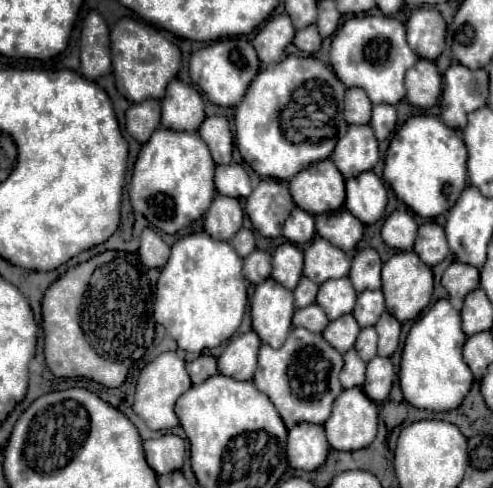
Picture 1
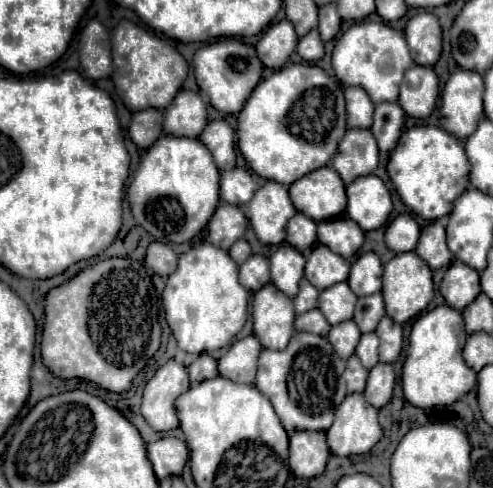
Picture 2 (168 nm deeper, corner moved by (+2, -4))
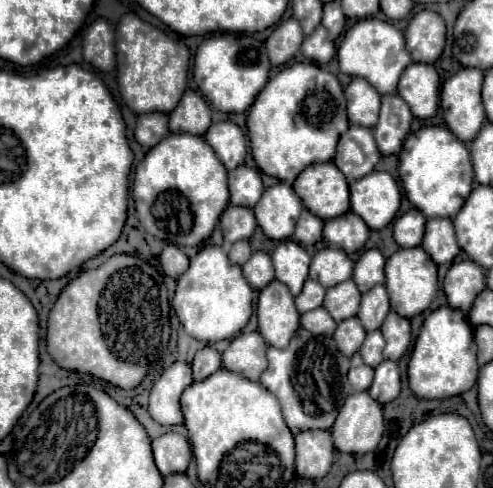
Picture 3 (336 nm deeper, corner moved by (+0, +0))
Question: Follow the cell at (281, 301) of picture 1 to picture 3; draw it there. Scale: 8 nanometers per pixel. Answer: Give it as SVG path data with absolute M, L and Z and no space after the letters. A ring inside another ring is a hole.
M273 280L259 294L257 302L259 332L269 346L285 348L289 344L289 334L299 328L299 312L295 308L293 296L289 298L289 288L283 282Z

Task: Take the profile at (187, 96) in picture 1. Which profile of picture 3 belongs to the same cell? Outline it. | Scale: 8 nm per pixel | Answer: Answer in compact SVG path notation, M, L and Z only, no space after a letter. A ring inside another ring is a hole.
M187 90L177 108L169 114L171 132L187 132L203 136L209 126L211 126L209 104L195 90Z

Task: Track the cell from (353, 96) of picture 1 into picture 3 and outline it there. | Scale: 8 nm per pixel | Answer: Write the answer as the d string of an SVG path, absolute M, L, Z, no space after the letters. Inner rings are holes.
M353 78L345 88L347 98L347 116L351 124L359 124L365 128L373 128L379 118L381 94L365 82L365 78Z

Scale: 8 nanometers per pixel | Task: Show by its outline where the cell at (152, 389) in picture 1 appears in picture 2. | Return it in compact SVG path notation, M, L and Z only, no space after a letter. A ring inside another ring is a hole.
M175 360L165 362L143 388L141 414L155 432L169 432L179 426L175 416L175 400L189 390L185 366Z

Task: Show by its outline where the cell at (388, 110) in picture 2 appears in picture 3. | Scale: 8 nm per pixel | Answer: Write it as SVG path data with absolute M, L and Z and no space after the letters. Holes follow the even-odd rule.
M387 94L381 98L381 114L377 126L373 128L373 134L377 148L383 156L399 154L403 140L409 132L411 120L413 114L401 96Z

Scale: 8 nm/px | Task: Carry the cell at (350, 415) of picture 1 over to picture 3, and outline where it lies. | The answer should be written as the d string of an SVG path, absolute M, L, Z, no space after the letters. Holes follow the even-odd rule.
M369 392L349 394L343 408L339 410L337 422L331 428L335 448L339 452L347 452L347 454L365 454L365 452L371 452L371 450L377 448L377 444L381 440L381 434L383 434L381 404L373 402L373 398L369 398Z

